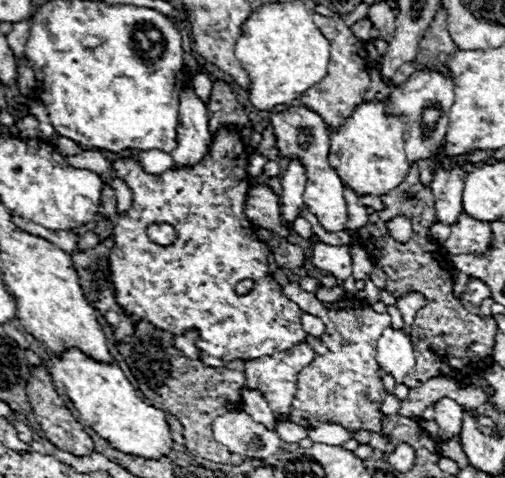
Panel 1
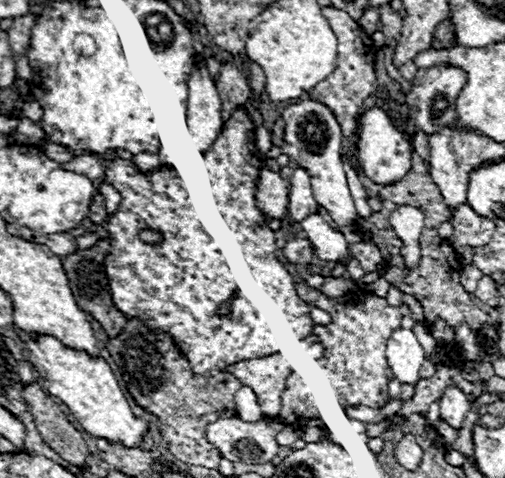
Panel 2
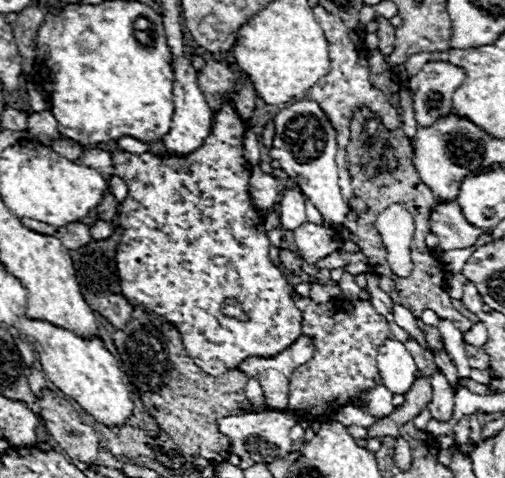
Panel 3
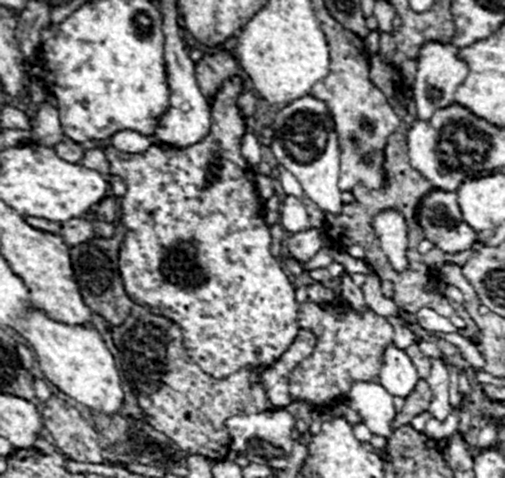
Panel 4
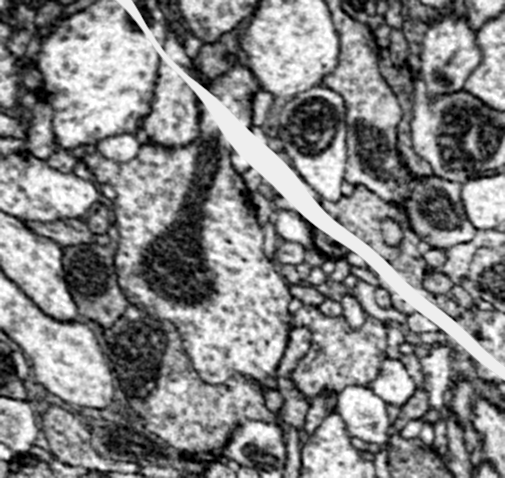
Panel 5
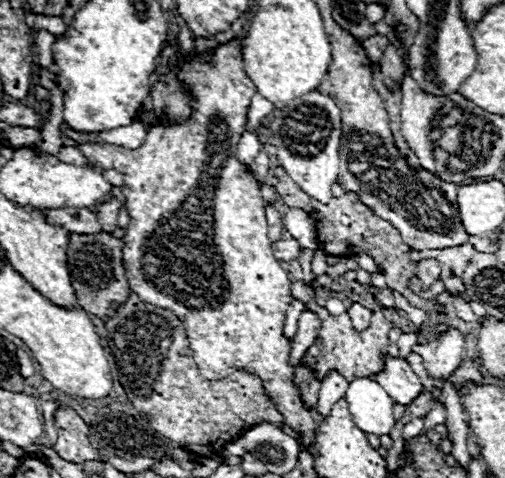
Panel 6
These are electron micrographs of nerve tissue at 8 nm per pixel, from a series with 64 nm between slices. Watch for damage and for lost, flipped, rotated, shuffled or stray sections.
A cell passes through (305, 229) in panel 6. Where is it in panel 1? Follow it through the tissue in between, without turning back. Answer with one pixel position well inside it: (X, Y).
(294, 181)

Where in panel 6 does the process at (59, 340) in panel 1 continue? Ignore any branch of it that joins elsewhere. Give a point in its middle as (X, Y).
(39, 252)

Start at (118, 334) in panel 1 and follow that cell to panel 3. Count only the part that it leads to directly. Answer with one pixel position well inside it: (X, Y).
(96, 269)

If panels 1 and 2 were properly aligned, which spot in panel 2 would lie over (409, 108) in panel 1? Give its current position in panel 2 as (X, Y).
(415, 105)

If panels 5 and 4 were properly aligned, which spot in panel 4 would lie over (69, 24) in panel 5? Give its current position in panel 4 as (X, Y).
(78, 15)

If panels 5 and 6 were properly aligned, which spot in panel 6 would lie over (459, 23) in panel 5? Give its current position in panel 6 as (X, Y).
(450, 32)

